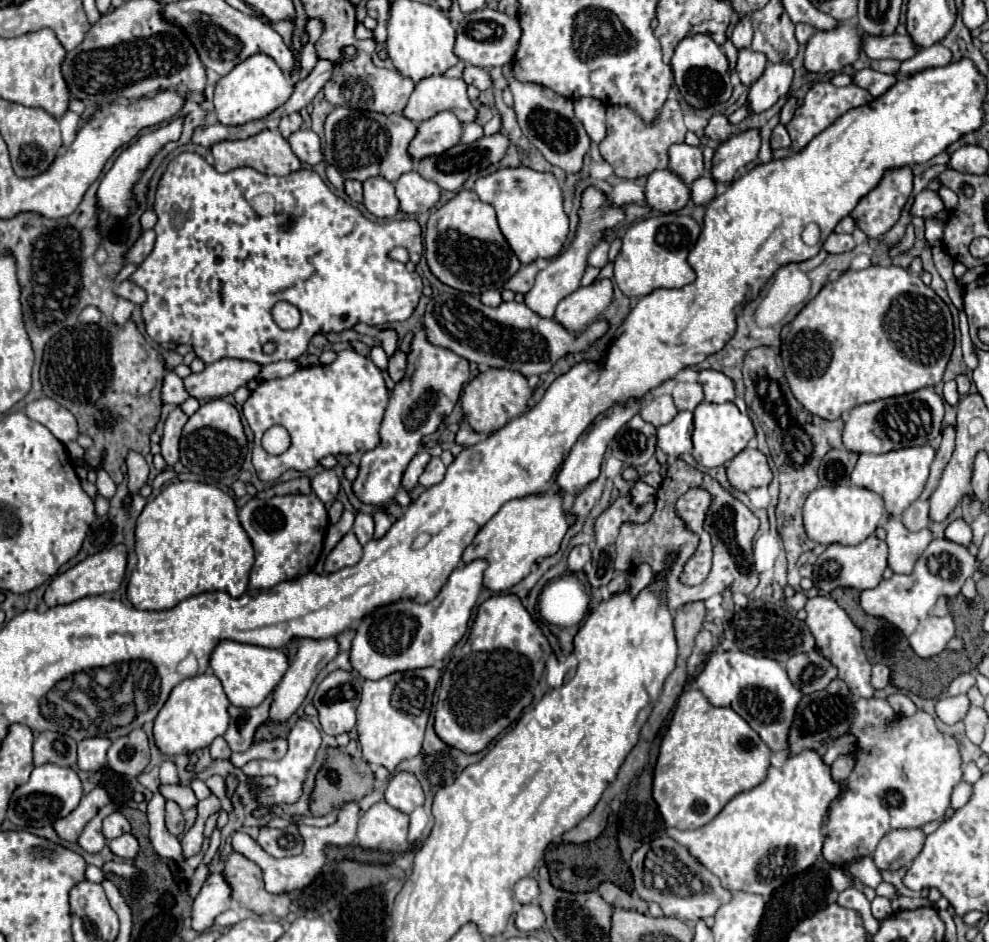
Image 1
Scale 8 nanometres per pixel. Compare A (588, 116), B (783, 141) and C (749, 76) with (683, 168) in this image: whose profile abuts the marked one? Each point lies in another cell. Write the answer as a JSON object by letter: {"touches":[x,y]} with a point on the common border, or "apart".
{"A":"apart","B":"apart","C":"apart"}

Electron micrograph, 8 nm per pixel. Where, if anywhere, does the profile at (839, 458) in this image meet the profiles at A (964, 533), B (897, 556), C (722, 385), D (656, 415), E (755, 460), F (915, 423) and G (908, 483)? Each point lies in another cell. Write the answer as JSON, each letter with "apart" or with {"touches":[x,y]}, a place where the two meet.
{"A":"apart","B":"apart","C":"apart","D":"apart","E":"apart","F":{"touches":[850,450]},"G":{"touches":[854,467]}}

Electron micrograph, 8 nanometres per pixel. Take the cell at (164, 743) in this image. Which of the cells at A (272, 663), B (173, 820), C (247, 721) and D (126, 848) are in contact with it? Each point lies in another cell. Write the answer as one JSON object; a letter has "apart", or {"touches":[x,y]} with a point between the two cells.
{"A":{"touches":[221,685]},"B":"apart","C":{"touches":[228,721]},"D":"apart"}

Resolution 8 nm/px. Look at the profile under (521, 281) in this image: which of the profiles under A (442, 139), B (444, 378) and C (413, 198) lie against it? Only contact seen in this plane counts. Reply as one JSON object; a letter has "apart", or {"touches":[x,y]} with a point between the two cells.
{"A":"apart","B":"apart","C":"apart"}

